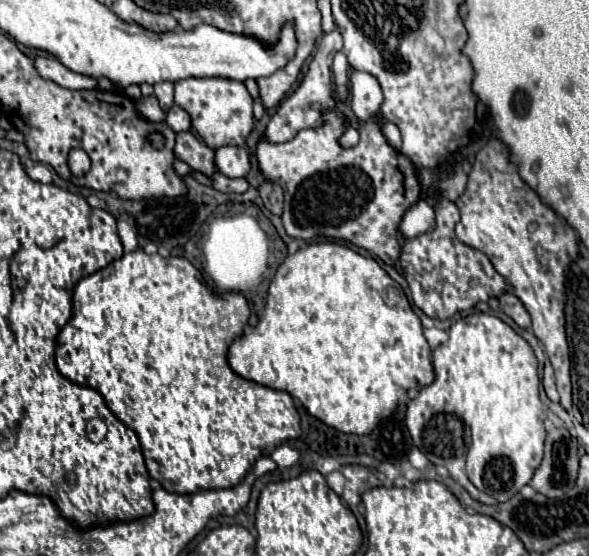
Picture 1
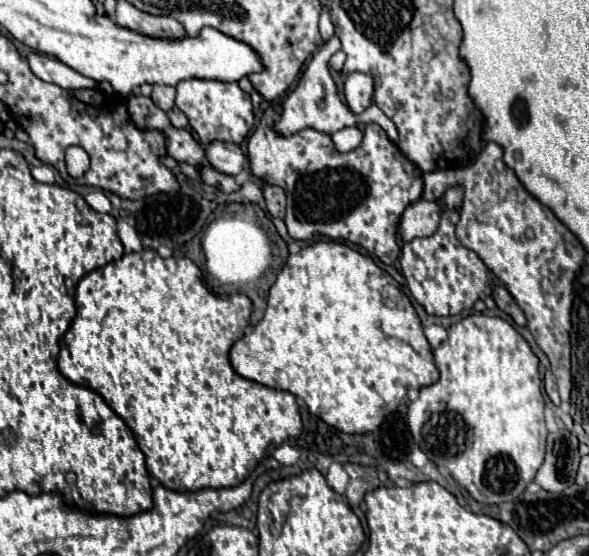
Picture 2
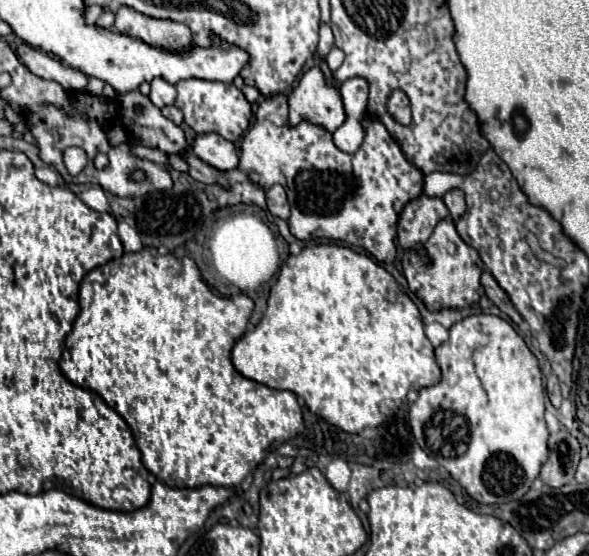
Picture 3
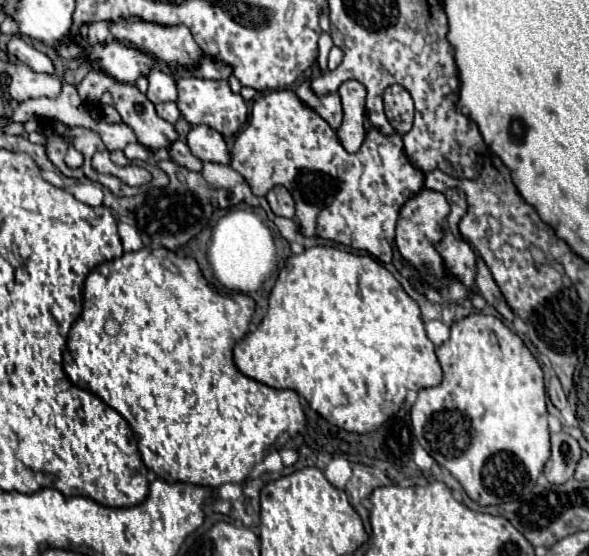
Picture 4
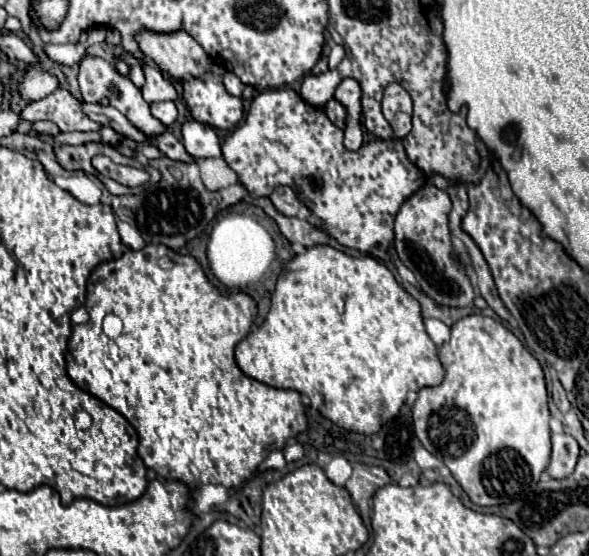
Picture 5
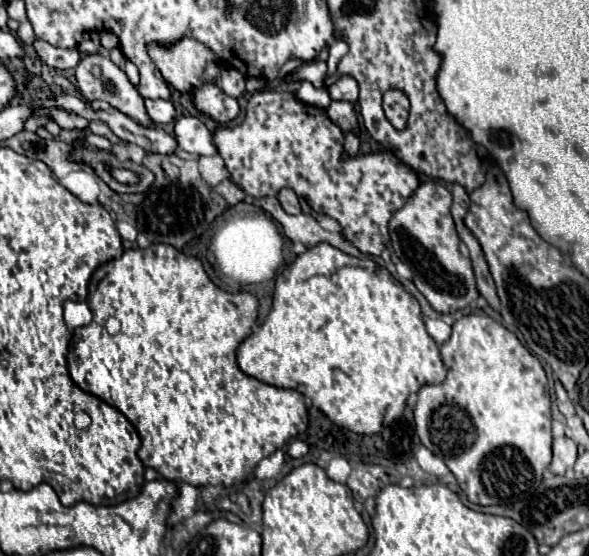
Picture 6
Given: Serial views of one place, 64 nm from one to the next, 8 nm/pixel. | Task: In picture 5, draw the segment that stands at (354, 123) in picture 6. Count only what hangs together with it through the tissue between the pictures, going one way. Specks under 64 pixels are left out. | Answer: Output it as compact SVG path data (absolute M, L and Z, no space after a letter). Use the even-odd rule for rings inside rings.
M332 98L332 100L328 102L328 106L324 106L324 112L328 114L328 118L330 118L332 124L336 124L336 126L340 126L340 128L346 126L346 108L344 108L338 100Z

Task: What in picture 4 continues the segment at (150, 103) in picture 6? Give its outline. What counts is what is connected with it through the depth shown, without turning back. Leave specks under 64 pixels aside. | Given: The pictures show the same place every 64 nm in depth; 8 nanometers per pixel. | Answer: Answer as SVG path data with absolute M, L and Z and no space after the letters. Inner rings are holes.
M162 102L162 104L156 104L156 114L160 118L164 118L166 122L174 124L178 118L180 118L180 110L174 102Z

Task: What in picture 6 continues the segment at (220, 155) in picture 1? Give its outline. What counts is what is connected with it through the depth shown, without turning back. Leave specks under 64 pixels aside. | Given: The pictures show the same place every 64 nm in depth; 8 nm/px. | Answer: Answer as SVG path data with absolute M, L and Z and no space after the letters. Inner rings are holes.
M196 116L176 118L174 136L182 152L188 152L194 156L216 154L216 146L212 146L212 132Z

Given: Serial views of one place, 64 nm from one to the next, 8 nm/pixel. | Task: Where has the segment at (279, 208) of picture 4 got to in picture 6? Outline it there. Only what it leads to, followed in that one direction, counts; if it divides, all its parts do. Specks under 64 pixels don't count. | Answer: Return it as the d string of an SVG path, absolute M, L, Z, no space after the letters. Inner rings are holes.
M282 190L282 192L278 194L278 198L280 198L280 204L284 206L284 210L286 210L288 214L298 214L298 212L300 212L298 198L296 198L296 194L294 194L292 190Z

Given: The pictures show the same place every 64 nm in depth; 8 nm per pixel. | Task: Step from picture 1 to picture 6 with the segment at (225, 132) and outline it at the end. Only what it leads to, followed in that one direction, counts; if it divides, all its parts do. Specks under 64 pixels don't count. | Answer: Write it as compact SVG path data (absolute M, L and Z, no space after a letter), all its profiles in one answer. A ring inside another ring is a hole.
M204 84L202 88L194 90L194 102L196 108L206 114L212 116L218 124L226 124L230 120L234 120L240 112L240 106L236 102L236 98L226 96L218 84Z

